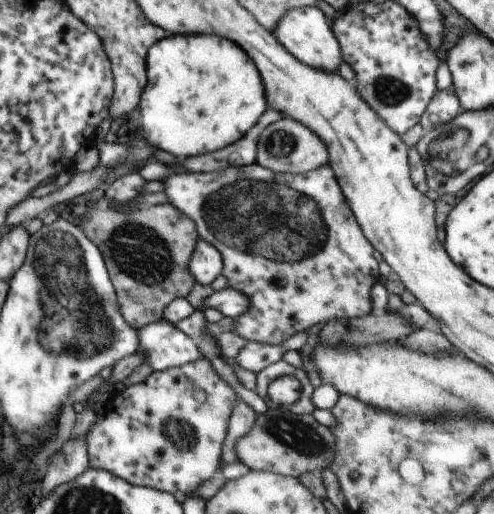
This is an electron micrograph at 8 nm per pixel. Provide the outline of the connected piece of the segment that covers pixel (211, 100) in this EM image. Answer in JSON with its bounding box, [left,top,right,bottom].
[134,35,266,159]

